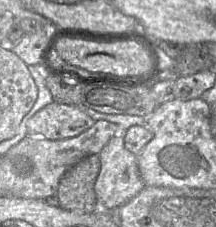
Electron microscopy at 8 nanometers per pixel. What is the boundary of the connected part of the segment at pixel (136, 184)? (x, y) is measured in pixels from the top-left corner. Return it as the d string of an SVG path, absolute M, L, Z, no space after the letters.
M119 129L99 153L101 168L94 191L99 208L106 211L125 204L145 187L137 156L124 146L124 132Z

